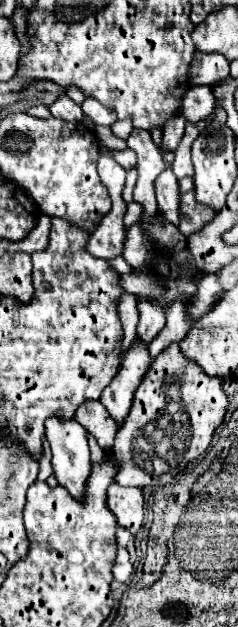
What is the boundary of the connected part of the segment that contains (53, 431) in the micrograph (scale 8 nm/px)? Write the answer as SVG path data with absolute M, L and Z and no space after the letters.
M52 416L46 420L46 440L52 448L52 468L58 484L68 488L68 492L80 500L92 466L84 426L74 418L64 420Z

